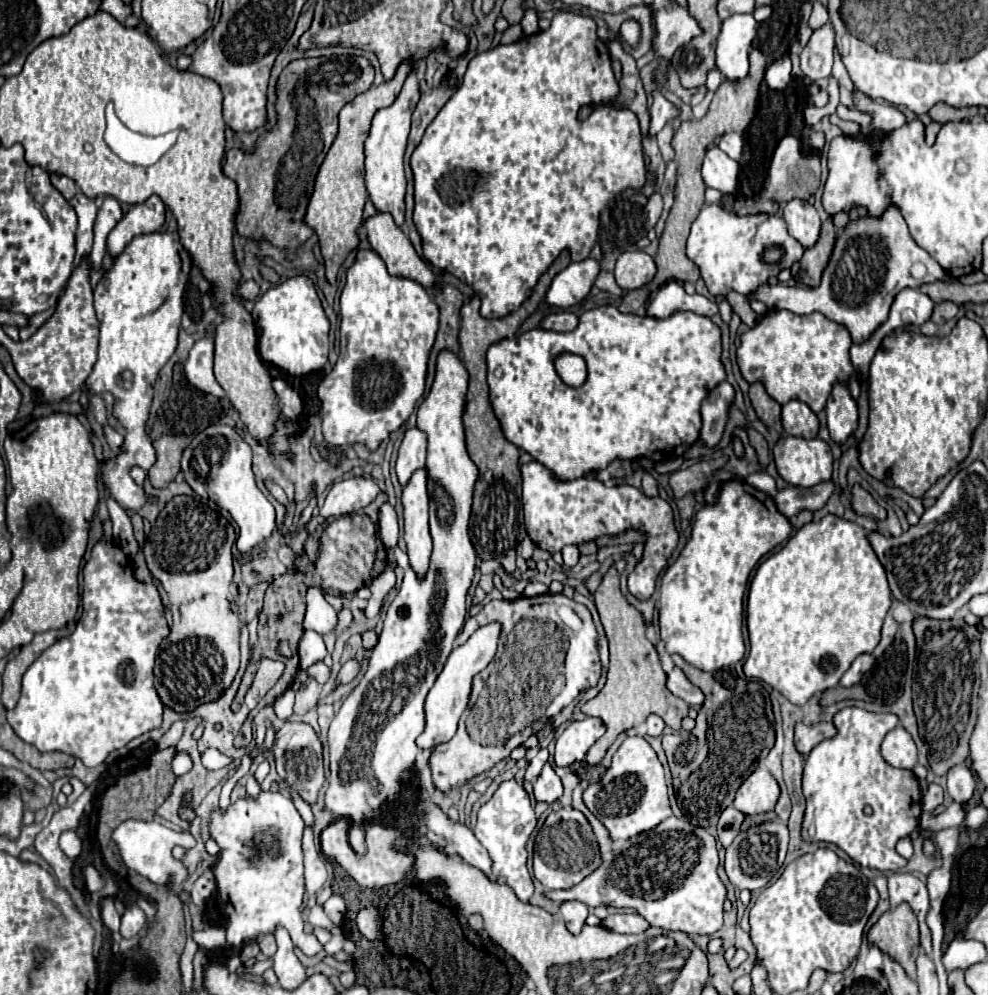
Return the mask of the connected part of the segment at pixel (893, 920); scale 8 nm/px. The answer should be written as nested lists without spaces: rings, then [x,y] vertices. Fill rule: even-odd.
[[[907,903],[889,909],[869,929],[869,941],[877,943],[883,953],[895,957],[907,975],[915,979],[915,959],[919,953],[919,929],[917,917]]]

